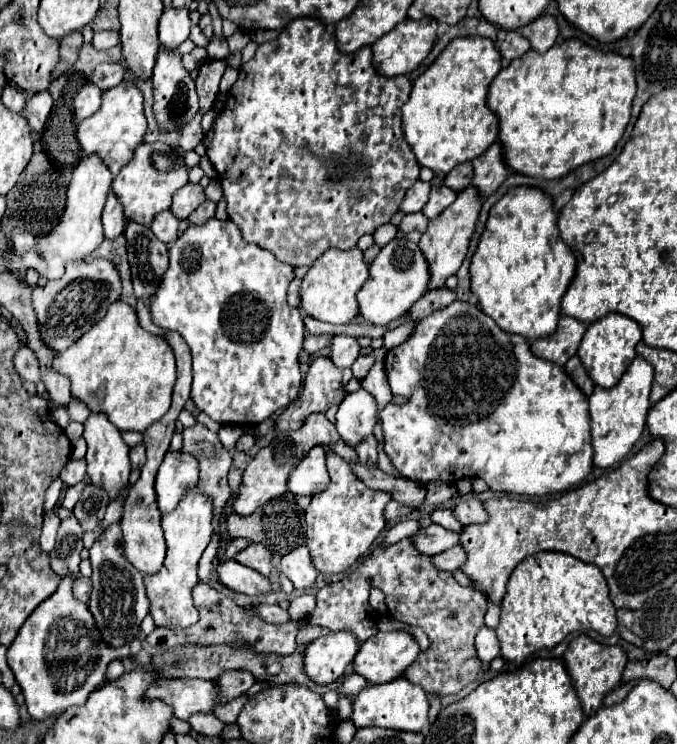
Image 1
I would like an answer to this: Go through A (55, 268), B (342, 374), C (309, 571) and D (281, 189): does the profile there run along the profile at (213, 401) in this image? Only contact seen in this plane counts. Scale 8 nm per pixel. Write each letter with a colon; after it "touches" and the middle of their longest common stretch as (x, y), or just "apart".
A: apart
B: touches (297, 395)
C: apart
D: touches (260, 245)

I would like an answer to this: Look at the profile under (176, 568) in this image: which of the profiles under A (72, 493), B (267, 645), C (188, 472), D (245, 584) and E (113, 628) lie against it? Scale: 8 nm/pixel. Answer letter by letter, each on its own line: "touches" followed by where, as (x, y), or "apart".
A: apart
B: touches (196, 609)
C: touches (180, 500)
D: apart
E: touches (146, 595)

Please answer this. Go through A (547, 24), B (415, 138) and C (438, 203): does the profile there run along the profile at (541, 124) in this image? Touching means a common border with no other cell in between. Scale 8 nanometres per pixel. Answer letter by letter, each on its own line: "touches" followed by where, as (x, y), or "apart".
A: touches (546, 50)
B: touches (488, 104)
C: apart

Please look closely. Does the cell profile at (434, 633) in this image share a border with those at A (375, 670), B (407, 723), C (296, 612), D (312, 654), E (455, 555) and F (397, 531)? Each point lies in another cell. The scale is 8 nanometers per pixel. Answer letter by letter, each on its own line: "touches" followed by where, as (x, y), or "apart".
A: touches (410, 664)
B: touches (417, 685)
C: touches (314, 606)
D: touches (349, 632)
E: touches (438, 568)
F: touches (397, 541)

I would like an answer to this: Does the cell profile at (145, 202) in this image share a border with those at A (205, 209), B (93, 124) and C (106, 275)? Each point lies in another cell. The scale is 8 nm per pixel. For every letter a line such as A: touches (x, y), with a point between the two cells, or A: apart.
A: apart
B: touches (130, 160)
C: apart

